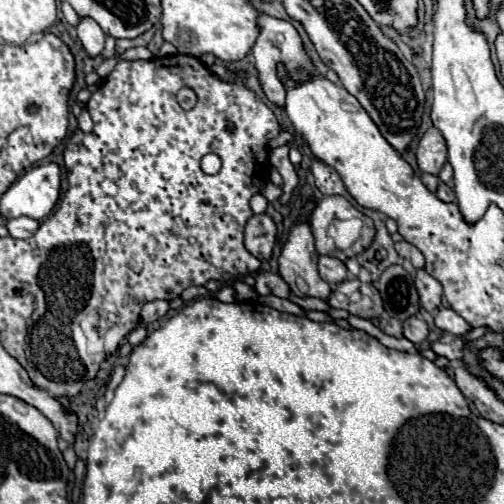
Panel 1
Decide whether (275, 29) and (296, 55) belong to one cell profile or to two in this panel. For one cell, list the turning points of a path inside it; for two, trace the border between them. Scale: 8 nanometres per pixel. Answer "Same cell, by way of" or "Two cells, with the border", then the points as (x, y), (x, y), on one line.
Same cell, by way of (289, 29)

